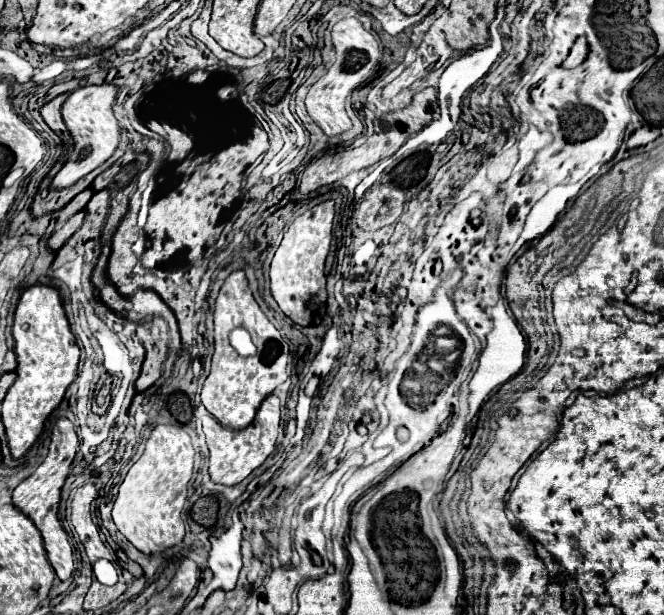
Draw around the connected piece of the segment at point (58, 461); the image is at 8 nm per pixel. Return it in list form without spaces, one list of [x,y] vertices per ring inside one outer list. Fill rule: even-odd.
[[[58,418],[54,428],[52,428],[52,442],[50,442],[50,452],[46,456],[46,460],[36,468],[36,472],[32,476],[28,476],[24,482],[20,482],[14,488],[14,496],[12,496],[12,504],[22,510],[40,530],[42,538],[44,538],[44,546],[46,546],[46,554],[48,560],[56,572],[56,576],[60,580],[68,580],[70,574],[74,572],[74,554],[72,554],[72,546],[68,542],[68,536],[58,520],[58,502],[60,502],[60,490],[62,484],[66,480],[66,476],[70,474],[72,468],[72,460],[76,456],[78,450],[78,436],[74,430],[74,424],[68,418]]]

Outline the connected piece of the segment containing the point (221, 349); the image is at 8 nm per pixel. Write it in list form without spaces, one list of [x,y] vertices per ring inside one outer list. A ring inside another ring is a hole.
[[[244,270],[230,272],[214,302],[214,356],[210,374],[206,376],[202,386],[202,404],[222,426],[232,430],[246,428],[254,420],[260,402],[288,378],[288,360],[288,340],[280,336],[280,332],[270,324],[266,314],[260,310],[258,302],[250,292]],[[234,326],[244,326],[250,332],[252,342],[258,348],[256,356],[242,358],[226,342],[226,336]]]

